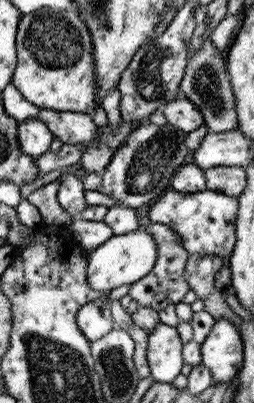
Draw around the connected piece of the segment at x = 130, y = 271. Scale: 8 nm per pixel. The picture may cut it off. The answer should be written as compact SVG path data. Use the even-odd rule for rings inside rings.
M143 226L124 235L113 235L96 249L87 252L87 284L94 291L112 291L120 285L130 285L151 272L156 261L157 247L154 238Z

